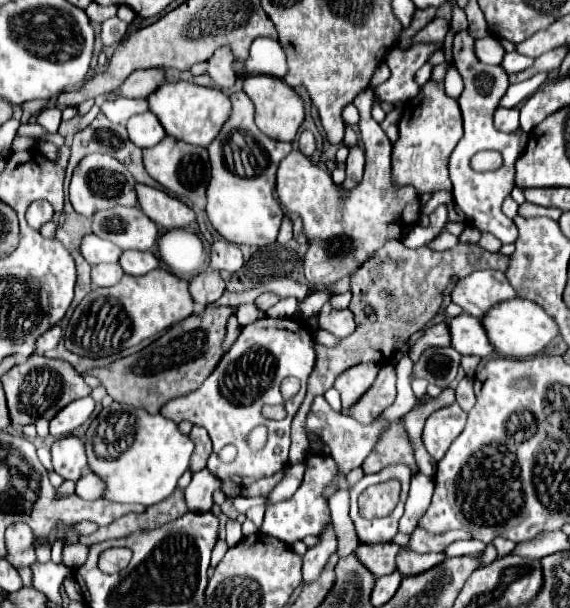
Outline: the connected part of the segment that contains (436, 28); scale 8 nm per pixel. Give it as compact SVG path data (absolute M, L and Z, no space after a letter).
M435 17L431 23L427 23L413 37L413 45L417 45L417 43L443 43L447 31L449 31L449 21L441 19L441 17Z

